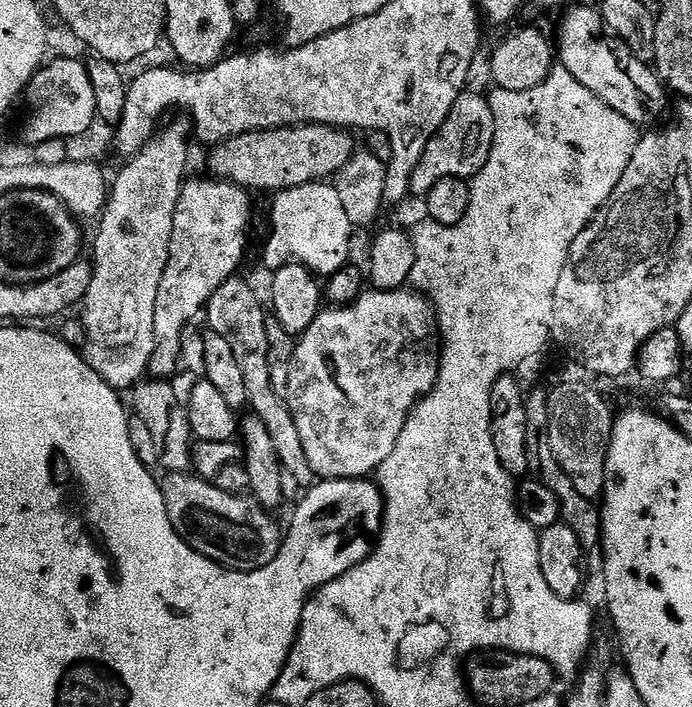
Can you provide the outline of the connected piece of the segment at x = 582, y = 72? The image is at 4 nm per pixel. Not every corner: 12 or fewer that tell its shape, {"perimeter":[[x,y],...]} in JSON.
{"perimeter":[[595,7],[560,24],[559,63],[606,106],[655,125],[666,89],[649,65],[623,68]]}

